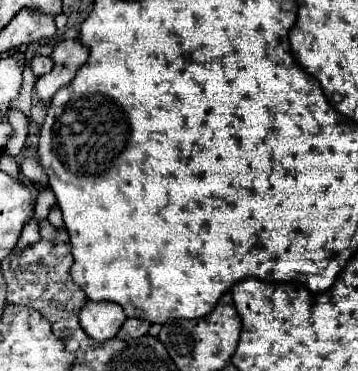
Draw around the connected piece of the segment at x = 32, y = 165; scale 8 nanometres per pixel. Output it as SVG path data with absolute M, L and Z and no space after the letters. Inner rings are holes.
M25 158L21 162L21 172L25 178L29 178L31 182L39 182L39 184L47 184L47 174L41 166L41 162L37 158Z

